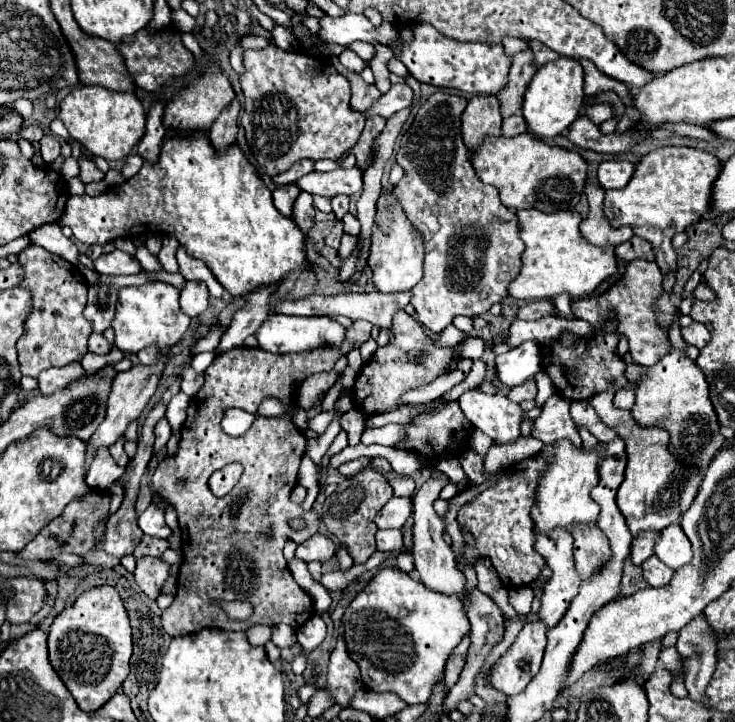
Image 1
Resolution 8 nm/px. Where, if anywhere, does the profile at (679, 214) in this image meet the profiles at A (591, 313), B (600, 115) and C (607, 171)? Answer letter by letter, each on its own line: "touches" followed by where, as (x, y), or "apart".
A: touches (659, 268)
B: apart
C: touches (623, 185)

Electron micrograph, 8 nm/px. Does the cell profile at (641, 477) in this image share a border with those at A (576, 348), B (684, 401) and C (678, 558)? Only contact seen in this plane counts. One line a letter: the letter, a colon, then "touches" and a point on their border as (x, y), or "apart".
A: touches (604, 391)
B: touches (668, 444)
C: touches (669, 525)

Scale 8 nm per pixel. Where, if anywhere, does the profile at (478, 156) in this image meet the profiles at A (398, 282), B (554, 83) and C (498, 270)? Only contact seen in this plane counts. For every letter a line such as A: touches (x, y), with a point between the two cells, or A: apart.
A: apart
B: touches (534, 138)
C: touches (489, 184)

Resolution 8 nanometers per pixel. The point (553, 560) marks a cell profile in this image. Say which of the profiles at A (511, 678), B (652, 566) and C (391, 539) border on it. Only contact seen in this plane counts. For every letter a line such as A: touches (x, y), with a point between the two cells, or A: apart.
A: touches (544, 624)
B: apart
C: apart

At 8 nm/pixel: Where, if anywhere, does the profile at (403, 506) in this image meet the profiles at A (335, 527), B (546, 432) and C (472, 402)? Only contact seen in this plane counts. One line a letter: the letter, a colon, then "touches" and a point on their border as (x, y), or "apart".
A: touches (379, 511)
B: apart
C: apart

